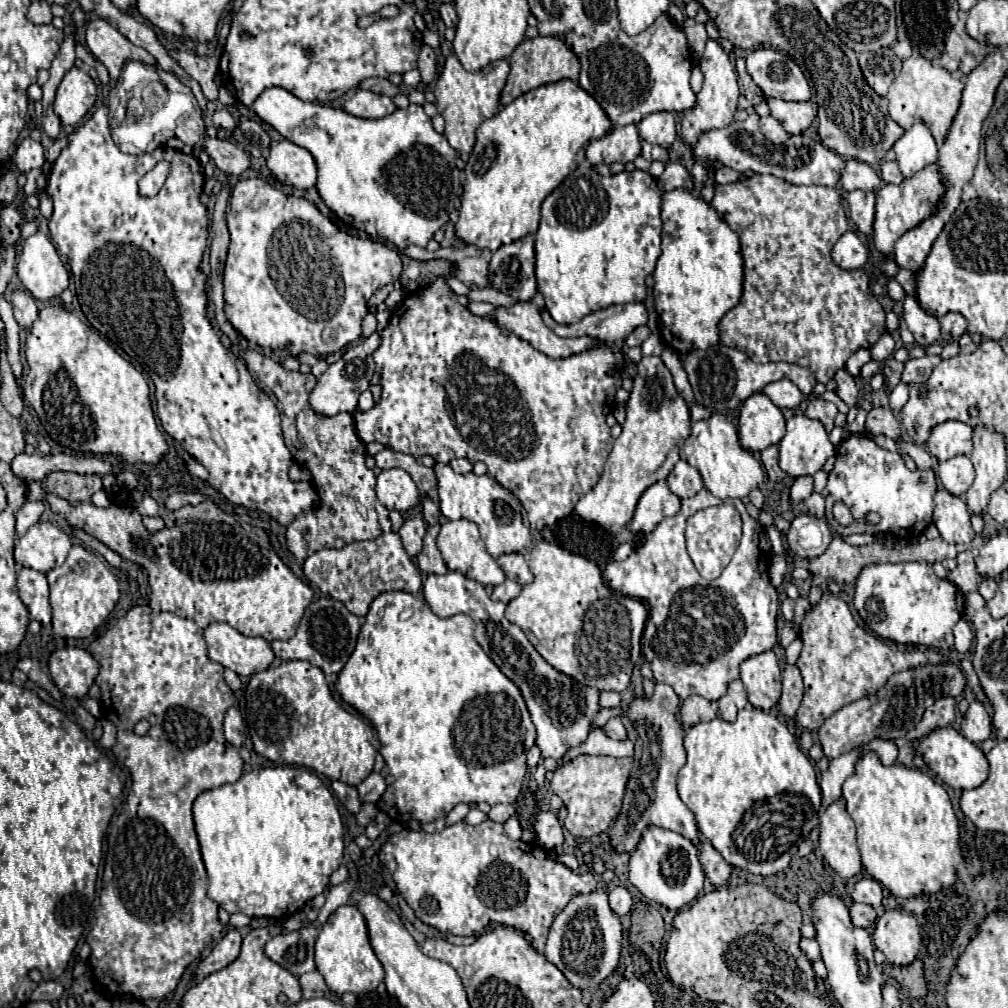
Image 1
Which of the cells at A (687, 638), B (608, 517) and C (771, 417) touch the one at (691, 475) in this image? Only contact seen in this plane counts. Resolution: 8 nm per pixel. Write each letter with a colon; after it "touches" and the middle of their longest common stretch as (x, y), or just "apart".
A: touches (694, 495)
B: touches (672, 468)
C: apart

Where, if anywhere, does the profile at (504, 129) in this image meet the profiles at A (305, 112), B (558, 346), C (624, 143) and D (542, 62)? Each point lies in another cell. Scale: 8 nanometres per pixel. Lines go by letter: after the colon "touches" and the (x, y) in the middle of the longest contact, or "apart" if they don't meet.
A: touches (462, 189)
B: apart
C: touches (603, 136)
D: touches (538, 87)

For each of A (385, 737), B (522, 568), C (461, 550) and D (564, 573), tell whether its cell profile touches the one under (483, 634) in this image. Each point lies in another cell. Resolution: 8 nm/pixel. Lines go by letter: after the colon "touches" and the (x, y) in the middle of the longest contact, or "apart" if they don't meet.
A: touches (483, 651)
B: apart
C: touches (469, 577)
D: touches (543, 657)

